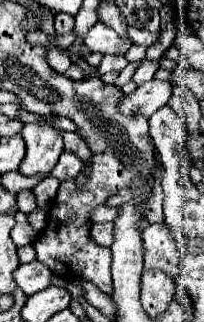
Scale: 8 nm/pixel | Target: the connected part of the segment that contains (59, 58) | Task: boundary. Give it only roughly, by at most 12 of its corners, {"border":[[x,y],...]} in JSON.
{"border":[[49,49],[47,61],[57,73],[65,73],[71,65],[61,49]]}

